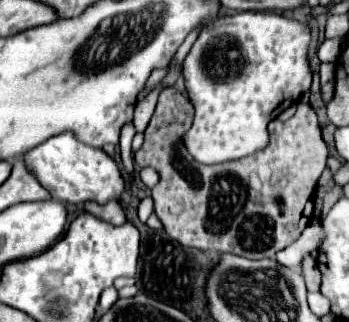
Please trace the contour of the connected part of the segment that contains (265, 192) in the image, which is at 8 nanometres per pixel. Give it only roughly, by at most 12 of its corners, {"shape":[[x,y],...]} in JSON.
{"shape":[[164,88],[134,154],[184,246],[274,258],[308,226],[328,160],[316,112],[204,166]]}

